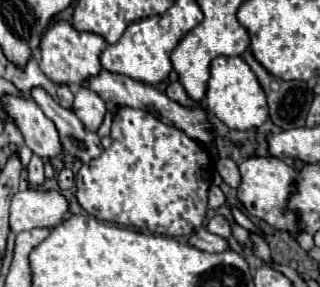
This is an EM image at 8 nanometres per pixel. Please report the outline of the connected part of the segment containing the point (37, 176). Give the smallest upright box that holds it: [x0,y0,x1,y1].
[27,154,45,186]

